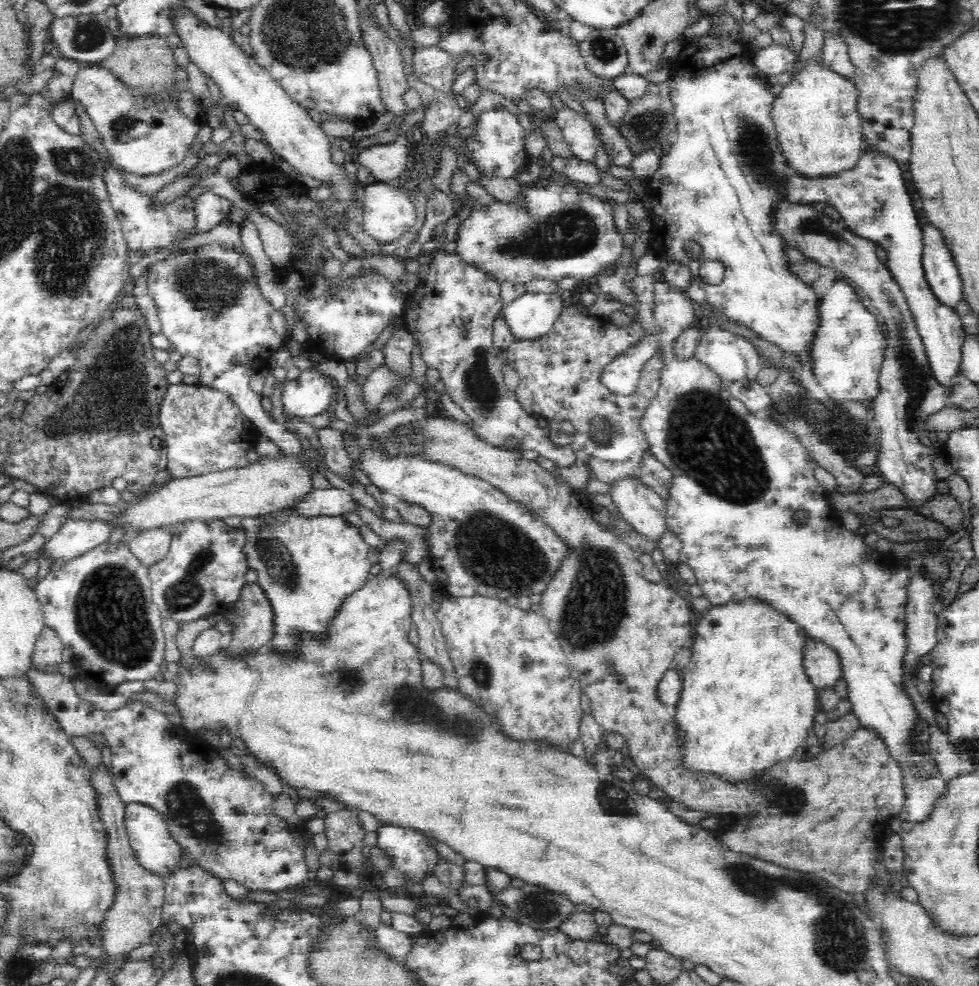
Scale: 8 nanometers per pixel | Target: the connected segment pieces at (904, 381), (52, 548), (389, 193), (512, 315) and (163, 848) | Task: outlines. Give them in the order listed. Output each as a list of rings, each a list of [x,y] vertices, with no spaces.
[[[782,203],[775,217],[777,229],[790,247],[797,247],[822,268],[834,268],[836,281],[850,285],[863,307],[878,321],[886,344],[879,378],[881,391],[872,406],[875,419],[881,426],[880,456],[877,456],[876,470],[901,488],[910,500],[926,500],[940,486],[932,464],[941,455],[938,451],[942,445],[922,445],[920,434],[926,420],[945,407],[946,388],[934,377],[934,370],[930,369],[922,337],[905,295],[894,281],[888,266],[882,264],[876,255],[878,244],[850,231],[844,222],[824,211],[815,211],[810,206]]]
[[[70,518],[50,537],[43,550],[51,557],[51,560],[58,556],[78,556],[79,553],[90,551],[106,542],[114,527],[115,522],[110,520]]]
[[[371,180],[362,189],[362,201],[363,228],[381,246],[402,238],[415,225],[414,205],[398,187]]]
[[[559,289],[556,293],[526,292],[503,308],[512,334],[523,340],[548,334],[566,307],[563,289]]]
[[[127,801],[125,808],[125,825],[128,831],[130,844],[138,854],[138,861],[146,866],[146,869],[160,874],[162,877],[169,876],[168,871],[180,860],[180,851],[166,828],[165,820],[158,809],[144,804],[142,801]]]

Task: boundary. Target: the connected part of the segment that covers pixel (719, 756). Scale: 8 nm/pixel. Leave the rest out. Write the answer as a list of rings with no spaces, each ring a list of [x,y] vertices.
[[[744,596],[742,600],[732,600],[720,605],[712,605],[711,608],[700,614],[700,619],[696,622],[696,636],[694,636],[691,646],[691,661],[680,670],[683,680],[683,689],[674,716],[677,716],[678,725],[686,730],[686,735],[690,736],[689,747],[686,748],[686,758],[689,758],[690,766],[718,772],[722,777],[732,781],[742,781],[751,776],[751,772],[758,772],[766,766],[774,765],[776,761],[785,760],[792,757],[798,747],[806,744],[808,731],[813,728],[814,717],[818,713],[818,693],[815,686],[810,682],[806,674],[803,658],[805,650],[810,640],[805,628],[798,624],[777,605],[770,604],[769,600],[760,596]]]

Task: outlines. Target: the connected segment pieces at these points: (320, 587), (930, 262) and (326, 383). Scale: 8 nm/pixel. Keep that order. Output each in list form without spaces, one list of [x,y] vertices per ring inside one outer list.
[[[297,503],[262,516],[242,516],[244,546],[249,568],[254,568],[261,585],[273,605],[276,620],[276,632],[271,645],[277,648],[291,648],[294,634],[309,629],[310,632],[322,632],[326,622],[334,616],[342,601],[368,581],[368,573],[375,571],[369,559],[369,547],[356,526],[352,526],[342,516],[326,516],[325,513],[306,513]]]
[[[929,220],[921,224],[923,231],[922,263],[926,272],[926,281],[934,295],[954,309],[962,300],[963,283],[958,264],[954,261],[954,252],[942,235],[942,230]]]
[[[314,367],[301,370],[296,380],[285,381],[281,401],[285,414],[306,420],[324,414],[330,406],[336,408],[340,388],[328,374],[316,372]]]

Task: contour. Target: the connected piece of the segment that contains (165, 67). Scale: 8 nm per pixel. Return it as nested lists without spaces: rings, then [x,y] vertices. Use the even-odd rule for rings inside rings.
[[[147,33],[144,36],[128,34],[117,38],[116,51],[102,63],[112,72],[117,73],[126,84],[145,85],[151,92],[162,92],[172,88],[170,84],[175,81],[174,72],[177,68],[174,49],[168,45],[165,37],[157,33]]]

